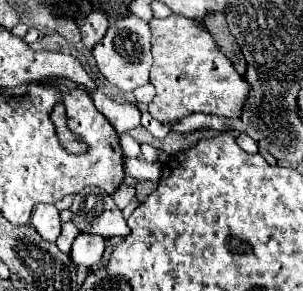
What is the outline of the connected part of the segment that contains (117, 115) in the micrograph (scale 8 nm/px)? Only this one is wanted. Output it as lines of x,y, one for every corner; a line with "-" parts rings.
100,90
94,96
94,104
104,116
108,116
110,124
114,126
114,130
118,134
124,134
124,132
140,126
140,110
136,106
118,104
118,102
106,98

